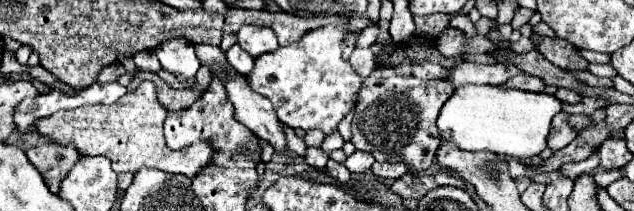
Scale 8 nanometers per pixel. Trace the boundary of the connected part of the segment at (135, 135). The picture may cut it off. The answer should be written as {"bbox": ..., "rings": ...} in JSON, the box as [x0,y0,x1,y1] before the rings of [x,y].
{"bbox":[33,82,211,176],"rings":[[[143,82],[135,92],[123,96],[111,106],[95,104],[83,106],[75,110],[59,110],[53,116],[37,120],[33,130],[39,136],[45,136],[49,142],[69,146],[73,144],[81,156],[105,156],[111,160],[111,168],[121,172],[137,172],[143,166],[163,170],[169,174],[195,176],[199,168],[205,168],[211,160],[211,146],[197,142],[183,150],[171,150],[163,140],[163,120],[167,118],[167,110],[157,102],[155,86],[151,82]]]}

